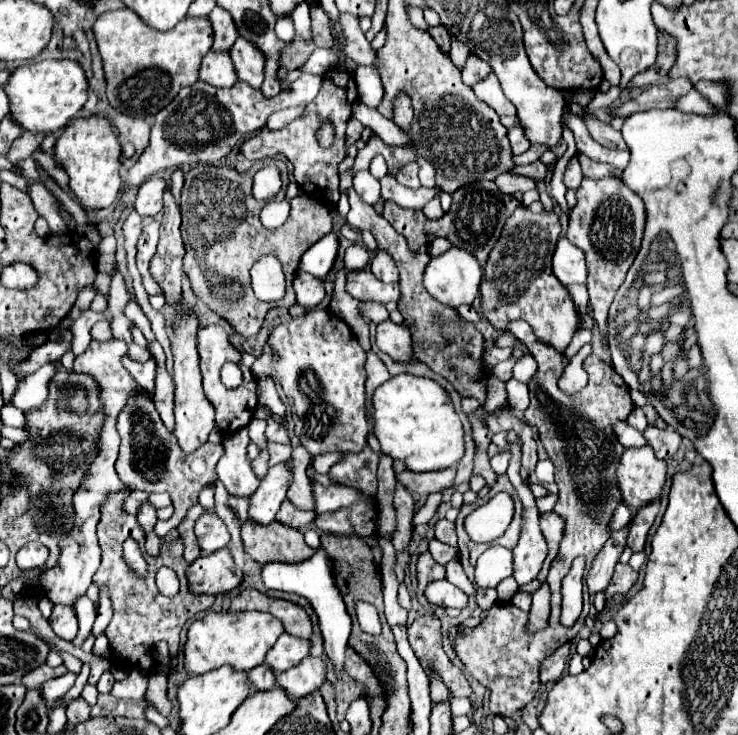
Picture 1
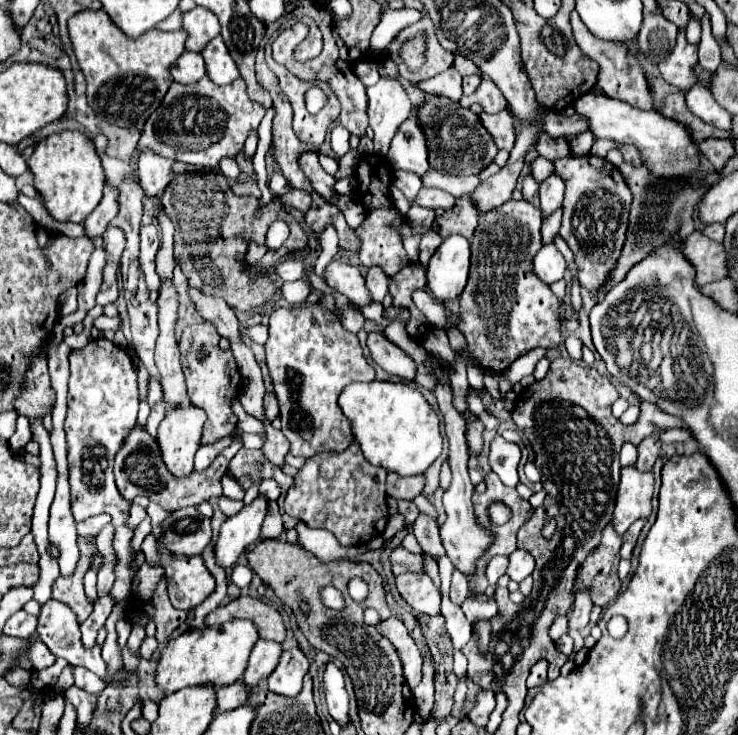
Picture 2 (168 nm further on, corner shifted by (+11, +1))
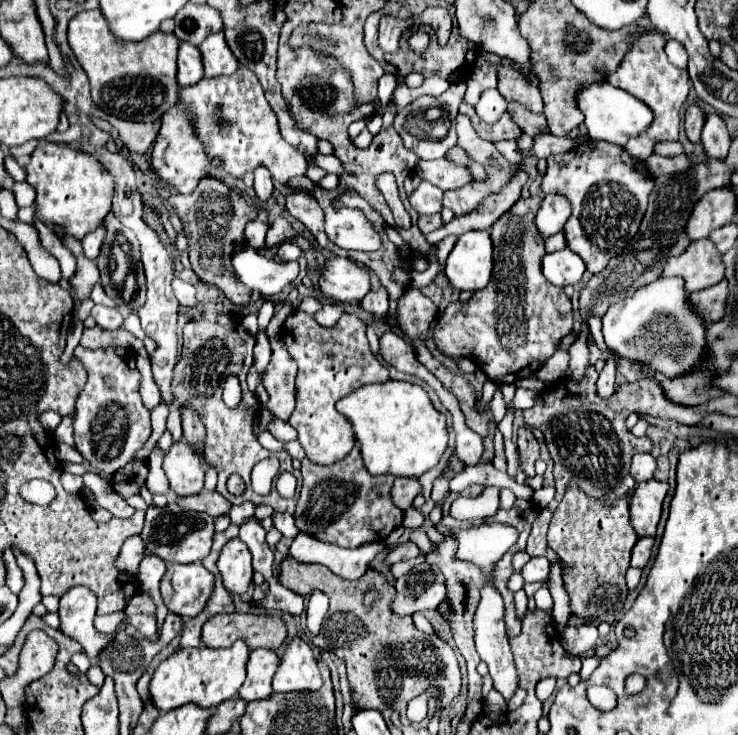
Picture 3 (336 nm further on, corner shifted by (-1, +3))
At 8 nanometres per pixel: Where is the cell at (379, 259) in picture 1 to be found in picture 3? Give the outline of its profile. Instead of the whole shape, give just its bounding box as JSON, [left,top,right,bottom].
[360,287,388,315]

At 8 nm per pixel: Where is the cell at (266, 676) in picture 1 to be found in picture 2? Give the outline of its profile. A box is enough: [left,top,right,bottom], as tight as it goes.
[216,681,248,713]

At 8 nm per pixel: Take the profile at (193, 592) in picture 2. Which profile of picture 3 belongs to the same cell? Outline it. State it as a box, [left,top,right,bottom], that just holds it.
[160,563,214,617]

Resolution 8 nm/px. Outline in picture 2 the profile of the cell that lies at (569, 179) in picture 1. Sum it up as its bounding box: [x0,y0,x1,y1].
[540,175,564,219]

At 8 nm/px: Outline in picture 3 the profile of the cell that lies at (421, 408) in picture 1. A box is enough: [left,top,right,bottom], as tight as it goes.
[336,379,448,477]

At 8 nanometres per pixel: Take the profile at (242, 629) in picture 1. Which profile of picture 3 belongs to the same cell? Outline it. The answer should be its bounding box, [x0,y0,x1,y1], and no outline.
[150,639,250,711]

